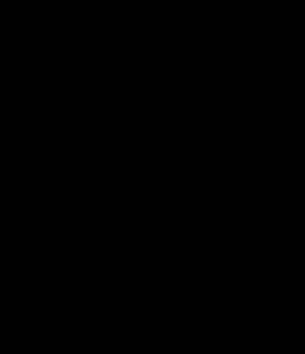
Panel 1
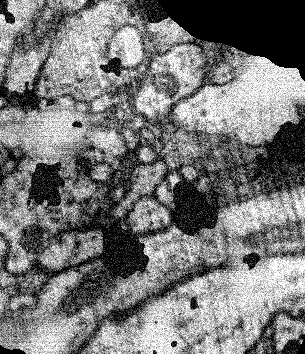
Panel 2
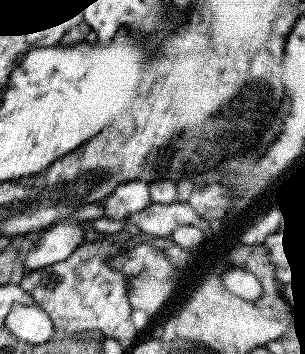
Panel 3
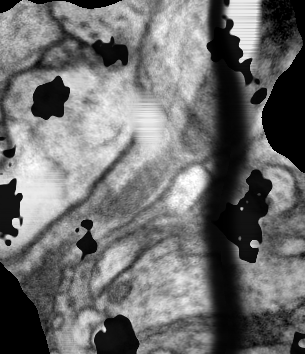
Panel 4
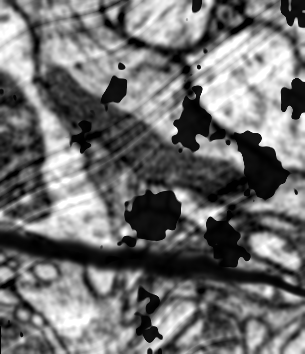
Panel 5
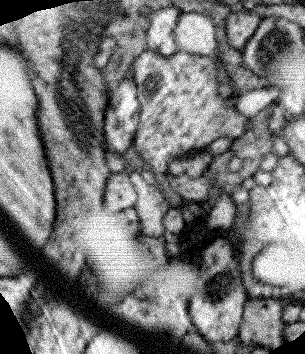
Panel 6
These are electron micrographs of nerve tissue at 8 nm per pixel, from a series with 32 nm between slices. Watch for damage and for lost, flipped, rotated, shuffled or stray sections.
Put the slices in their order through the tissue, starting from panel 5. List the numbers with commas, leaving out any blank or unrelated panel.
5, 4, 3, 6, 2

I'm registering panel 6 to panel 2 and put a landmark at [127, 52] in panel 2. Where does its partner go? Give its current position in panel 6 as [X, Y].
[269, 262]

